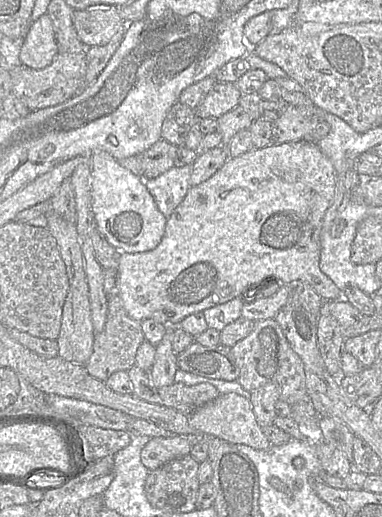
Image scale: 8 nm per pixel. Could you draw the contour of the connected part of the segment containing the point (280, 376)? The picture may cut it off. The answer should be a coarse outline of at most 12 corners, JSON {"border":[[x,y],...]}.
{"border":[[274,318],[230,349],[252,392],[273,383],[289,405],[311,401],[302,360]]}

